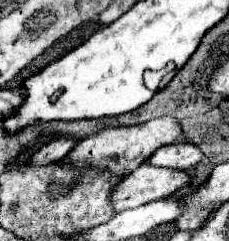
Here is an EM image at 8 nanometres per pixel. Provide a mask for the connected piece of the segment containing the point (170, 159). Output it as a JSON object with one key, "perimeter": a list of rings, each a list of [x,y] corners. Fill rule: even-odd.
{"perimeter":[[[177,142],[177,144],[169,144],[169,146],[155,150],[155,154],[149,158],[149,164],[189,170],[189,168],[197,166],[201,162],[201,158],[203,158],[203,152],[195,144]]]}

